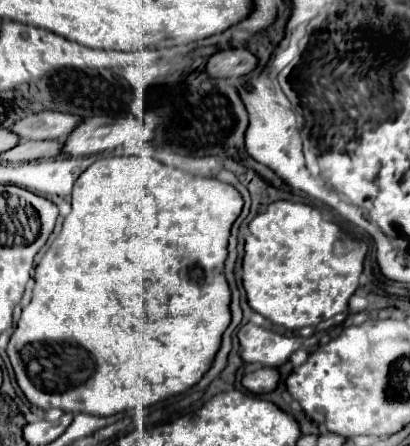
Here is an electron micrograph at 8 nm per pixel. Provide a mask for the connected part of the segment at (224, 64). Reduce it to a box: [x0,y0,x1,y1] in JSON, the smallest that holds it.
[208,49,258,77]

